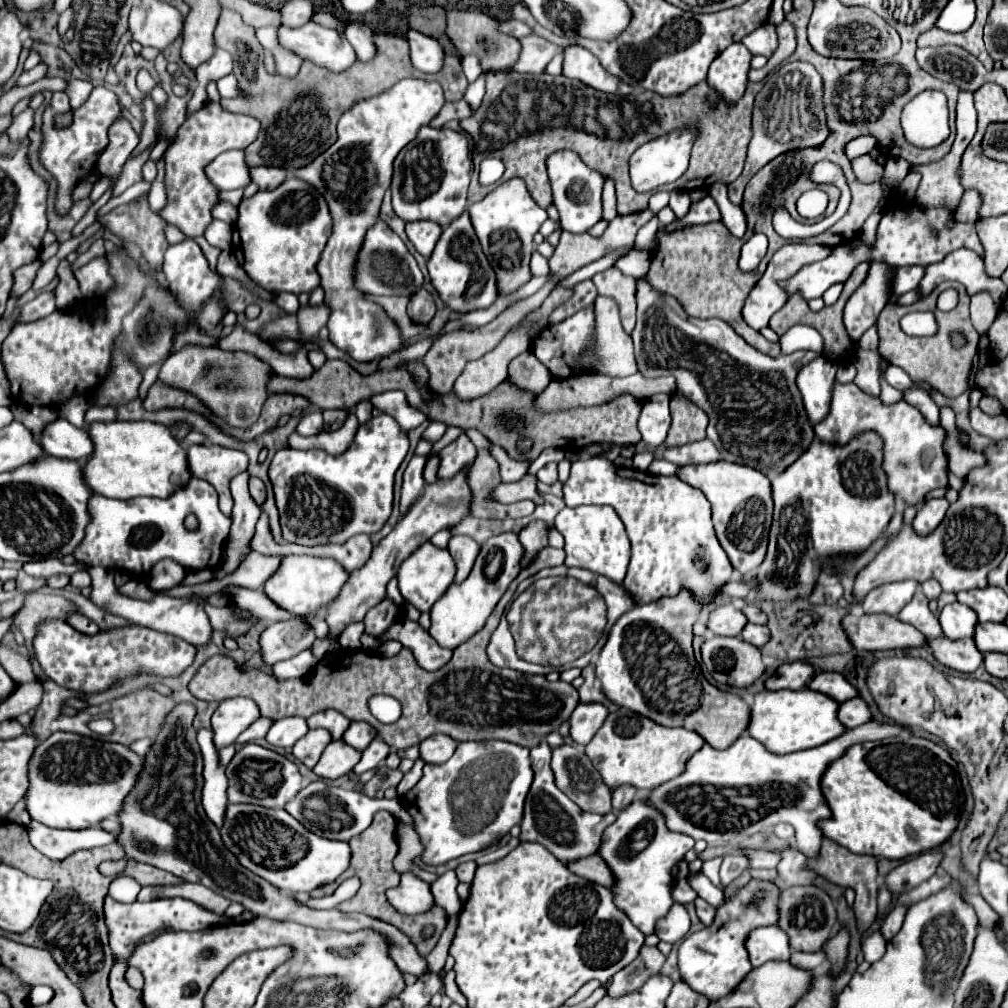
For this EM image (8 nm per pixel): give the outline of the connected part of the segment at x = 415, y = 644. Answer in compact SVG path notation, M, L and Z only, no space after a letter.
M403 620L393 624L393 628L389 628L385 632L385 636L381 638L383 642L387 640L399 640L405 648L413 650L417 664L423 670L439 670L443 668L449 660L451 660L451 650L441 648L429 632L425 632L419 622L413 620Z

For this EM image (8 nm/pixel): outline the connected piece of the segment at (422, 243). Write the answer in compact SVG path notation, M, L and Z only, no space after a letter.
M421 220L421 222L409 222L407 224L407 236L411 240L411 244L415 246L415 250L423 256L429 258L439 236L441 236L443 228L435 222L429 220Z

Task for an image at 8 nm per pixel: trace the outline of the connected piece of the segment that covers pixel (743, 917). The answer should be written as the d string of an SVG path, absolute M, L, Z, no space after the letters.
M751 878L741 886L733 896L725 898L717 908L715 920L711 926L691 934L679 946L679 970L681 978L699 994L705 994L709 1000L727 996L753 968L745 948L745 940L753 928L775 926L777 924L777 904L781 890L771 880Z

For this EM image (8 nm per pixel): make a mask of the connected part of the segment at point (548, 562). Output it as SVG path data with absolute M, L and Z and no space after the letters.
M543 548L539 554L537 554L537 560L531 560L531 568L527 570L541 570L545 566L561 566L565 560L565 552L563 550L557 550L557 548Z

